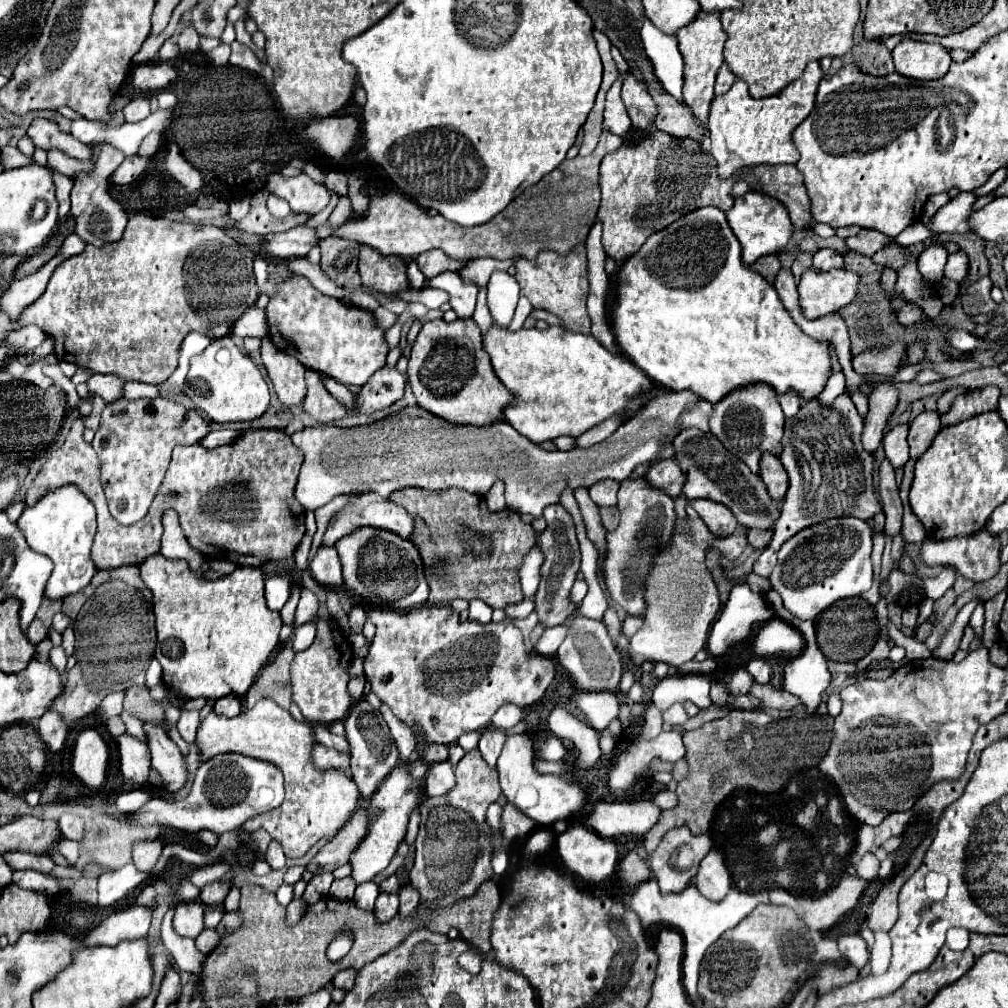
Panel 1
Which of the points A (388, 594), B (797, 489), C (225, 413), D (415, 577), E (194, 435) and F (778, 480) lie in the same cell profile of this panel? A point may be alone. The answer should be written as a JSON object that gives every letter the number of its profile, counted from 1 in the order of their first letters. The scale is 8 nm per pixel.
{"A":1,"B":2,"C":3,"D":1,"E":4,"F":5}

